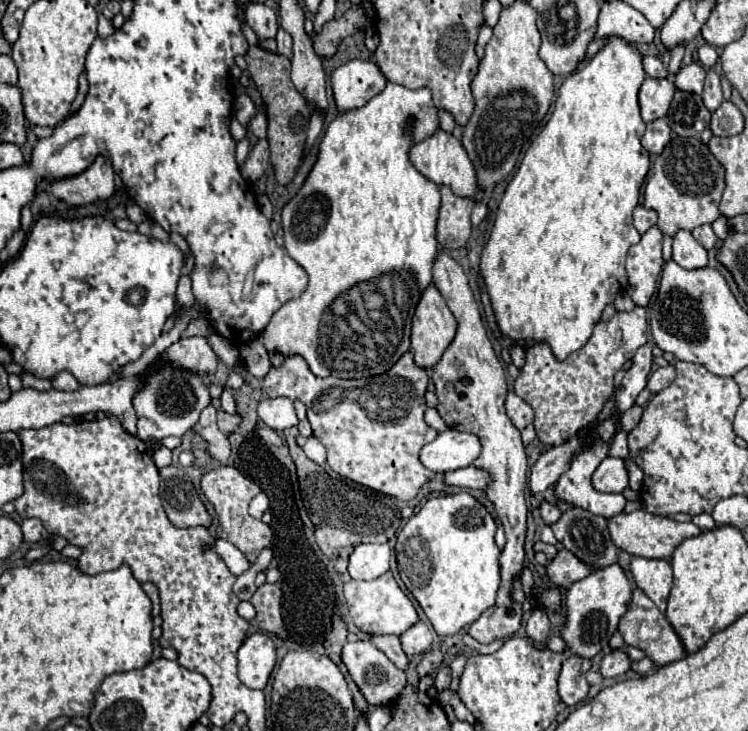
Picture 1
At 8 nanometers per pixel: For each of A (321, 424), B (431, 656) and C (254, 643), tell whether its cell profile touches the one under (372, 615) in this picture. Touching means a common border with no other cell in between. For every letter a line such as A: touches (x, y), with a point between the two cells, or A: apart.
A: apart
B: apart
C: apart

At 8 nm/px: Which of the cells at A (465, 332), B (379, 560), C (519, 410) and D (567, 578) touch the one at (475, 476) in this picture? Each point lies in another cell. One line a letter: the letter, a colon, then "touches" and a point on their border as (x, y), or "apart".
A: touches (483, 471)
B: apart
C: apart
D: apart

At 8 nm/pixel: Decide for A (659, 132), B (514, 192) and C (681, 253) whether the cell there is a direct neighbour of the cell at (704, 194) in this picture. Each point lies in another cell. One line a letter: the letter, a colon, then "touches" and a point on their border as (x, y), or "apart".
A: touches (664, 147)
B: touches (645, 178)
C: touches (682, 229)

